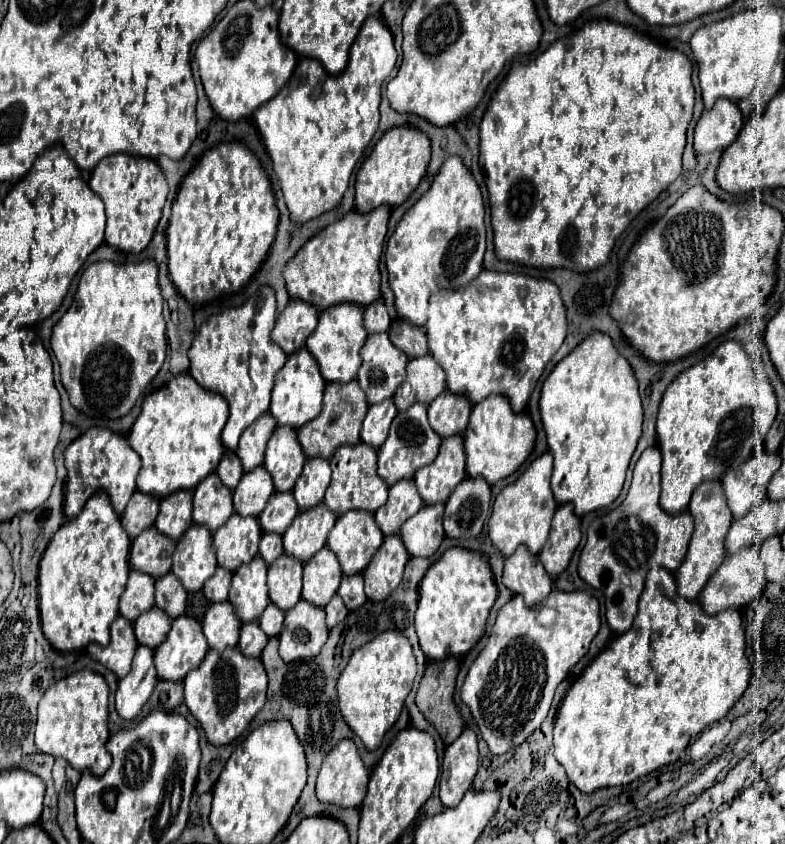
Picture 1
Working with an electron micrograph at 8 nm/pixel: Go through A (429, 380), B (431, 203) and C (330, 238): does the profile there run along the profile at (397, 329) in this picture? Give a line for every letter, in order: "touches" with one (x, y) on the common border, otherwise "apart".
A: touches (418, 356)
B: touches (411, 322)
C: apart

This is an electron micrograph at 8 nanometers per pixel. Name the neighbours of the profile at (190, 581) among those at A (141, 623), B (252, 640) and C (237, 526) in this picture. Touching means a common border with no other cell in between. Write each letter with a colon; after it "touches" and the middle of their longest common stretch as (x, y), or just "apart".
A: apart
B: apart
C: touches (214, 549)

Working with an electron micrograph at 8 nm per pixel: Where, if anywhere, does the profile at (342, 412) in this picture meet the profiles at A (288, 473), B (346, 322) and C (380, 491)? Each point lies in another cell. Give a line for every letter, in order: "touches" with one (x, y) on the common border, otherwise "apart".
A: touches (300, 444)
B: touches (341, 382)
C: touches (341, 445)

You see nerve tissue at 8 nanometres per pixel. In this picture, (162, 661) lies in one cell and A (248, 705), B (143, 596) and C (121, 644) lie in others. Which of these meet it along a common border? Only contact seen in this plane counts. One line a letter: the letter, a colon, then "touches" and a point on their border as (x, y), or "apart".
A: touches (196, 666)
B: apart
C: apart

